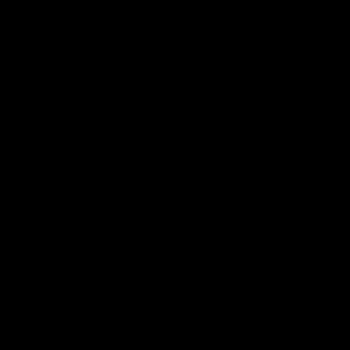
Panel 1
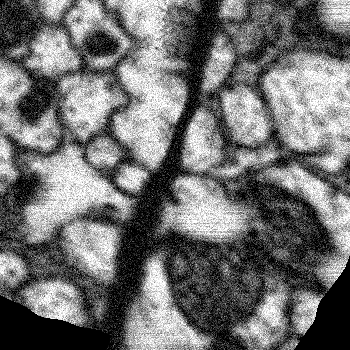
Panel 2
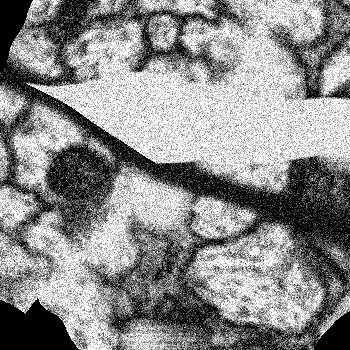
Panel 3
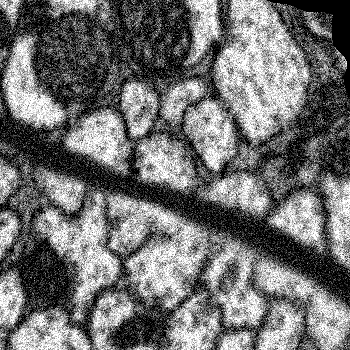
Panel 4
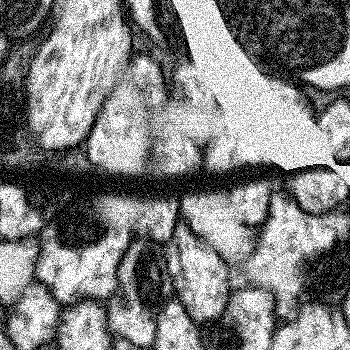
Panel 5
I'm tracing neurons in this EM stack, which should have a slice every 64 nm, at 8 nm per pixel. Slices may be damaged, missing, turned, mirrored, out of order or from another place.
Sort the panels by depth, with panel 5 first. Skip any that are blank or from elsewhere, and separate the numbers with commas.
5, 3, 2, 4

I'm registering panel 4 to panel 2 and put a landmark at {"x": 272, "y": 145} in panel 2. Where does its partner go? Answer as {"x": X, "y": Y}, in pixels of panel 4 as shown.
{"x": 204, "y": 89}

